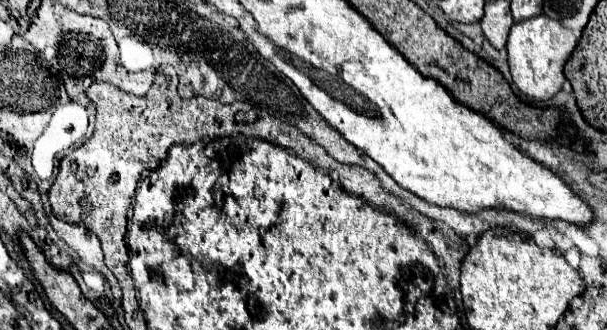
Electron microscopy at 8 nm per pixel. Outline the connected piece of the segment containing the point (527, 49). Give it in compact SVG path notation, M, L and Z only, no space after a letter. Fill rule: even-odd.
M535 16L523 22L515 22L507 40L507 54L511 76L519 92L537 102L553 98L565 82L563 66L573 54L575 46L577 36L569 28L561 26L557 20L551 20L547 16Z

